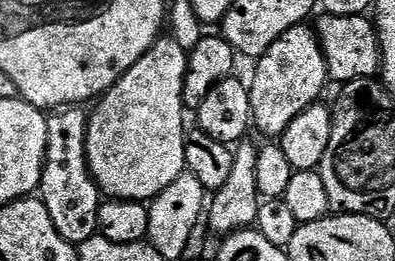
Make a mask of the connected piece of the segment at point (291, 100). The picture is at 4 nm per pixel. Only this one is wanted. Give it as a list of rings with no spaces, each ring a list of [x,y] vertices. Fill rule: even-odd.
[[[310,25],[289,28],[254,63],[255,75],[249,78],[251,116],[254,129],[263,134],[281,136],[301,112],[320,101],[319,93],[329,86],[327,61],[319,43],[318,33]]]

